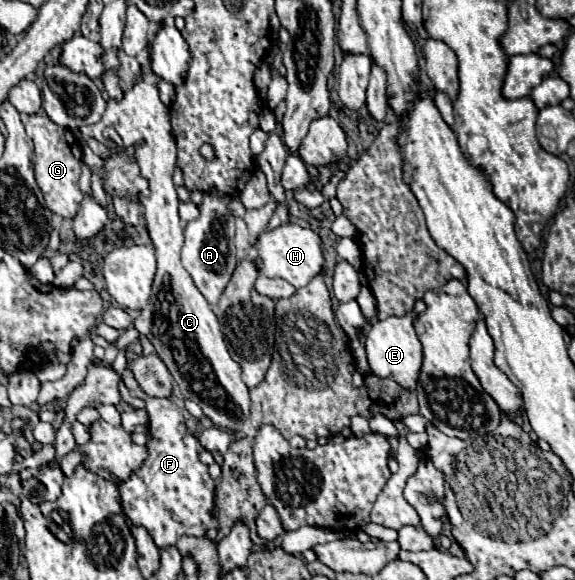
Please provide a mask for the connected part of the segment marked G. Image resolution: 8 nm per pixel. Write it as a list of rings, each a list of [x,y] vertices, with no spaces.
[[[33,114],[29,116],[25,130],[29,138],[35,144],[35,180],[43,192],[43,198],[53,214],[59,214],[63,218],[73,218],[79,210],[79,204],[83,200],[83,194],[79,190],[79,176],[81,176],[81,146],[77,138],[71,134],[71,130],[57,126],[49,116],[45,114]]]

